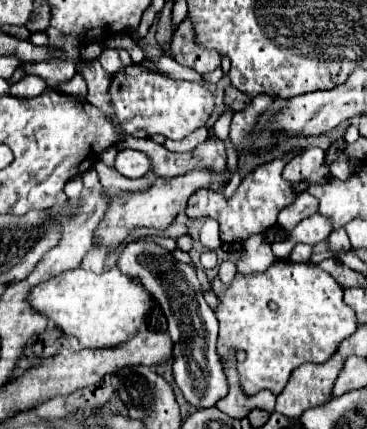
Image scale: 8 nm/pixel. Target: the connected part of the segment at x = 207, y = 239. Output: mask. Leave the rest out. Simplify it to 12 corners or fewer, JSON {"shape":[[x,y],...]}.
{"shape":[[211,218],[205,220],[199,242],[217,250],[221,246],[219,224]]}

